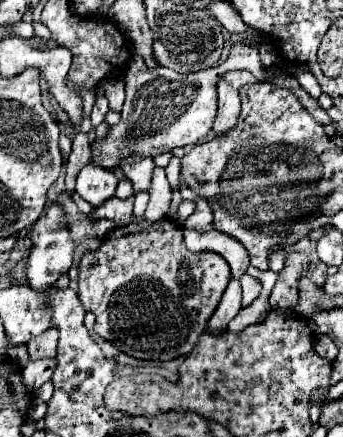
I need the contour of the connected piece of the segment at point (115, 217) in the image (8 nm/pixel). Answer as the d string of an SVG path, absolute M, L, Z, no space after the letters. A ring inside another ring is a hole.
M134 198L108 200L106 204L102 204L102 208L96 208L94 216L96 218L108 218L116 226L128 226L132 222L132 202L134 202Z

